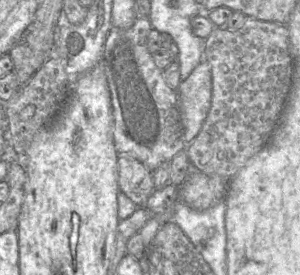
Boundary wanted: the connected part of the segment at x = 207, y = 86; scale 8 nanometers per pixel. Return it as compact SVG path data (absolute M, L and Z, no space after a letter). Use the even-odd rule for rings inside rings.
M202 60L178 87L183 138L190 144L202 129L212 102L210 65Z

